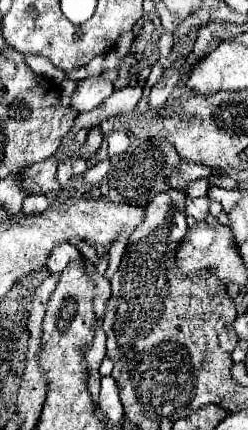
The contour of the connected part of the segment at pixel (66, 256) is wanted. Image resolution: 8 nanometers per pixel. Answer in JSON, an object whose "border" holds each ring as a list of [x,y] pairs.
{"border":[[[65,242],[65,244],[57,244],[57,246],[51,250],[45,266],[47,266],[49,272],[63,272],[69,262],[79,260],[79,258],[81,258],[79,250],[77,250],[73,244],[67,244],[67,242]]]}

